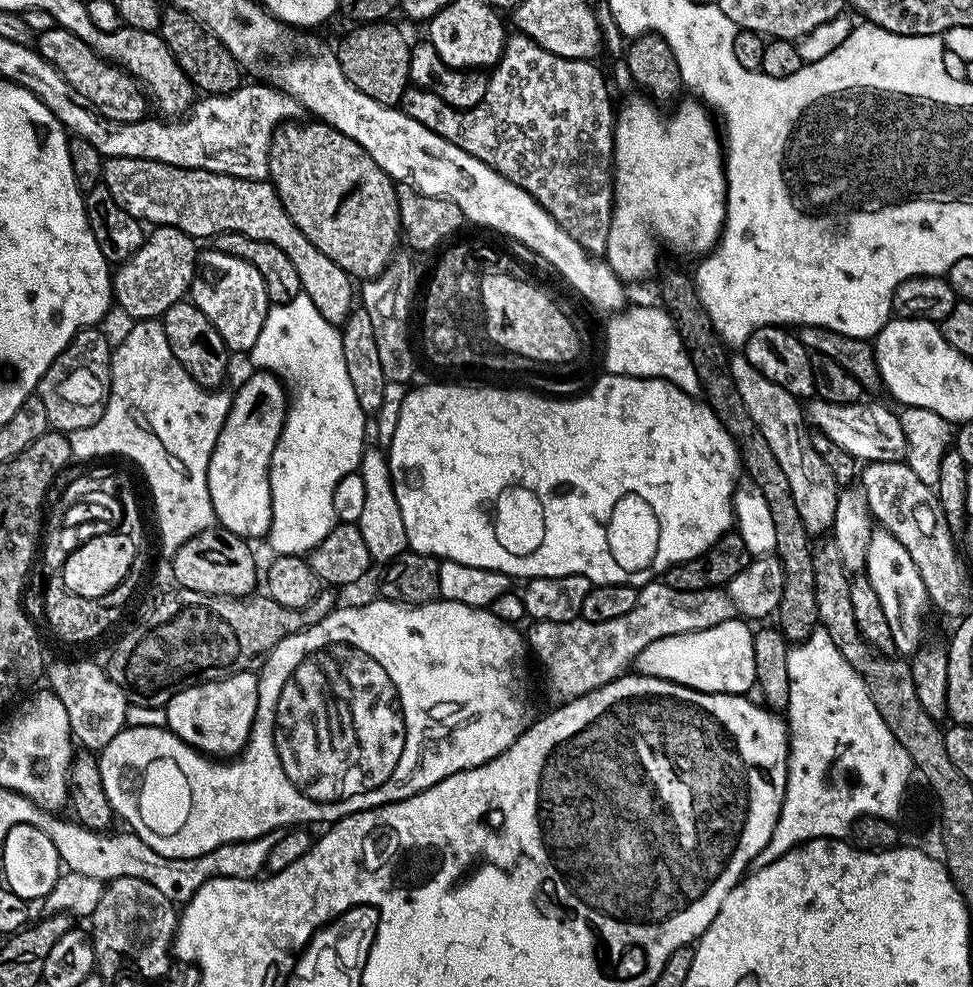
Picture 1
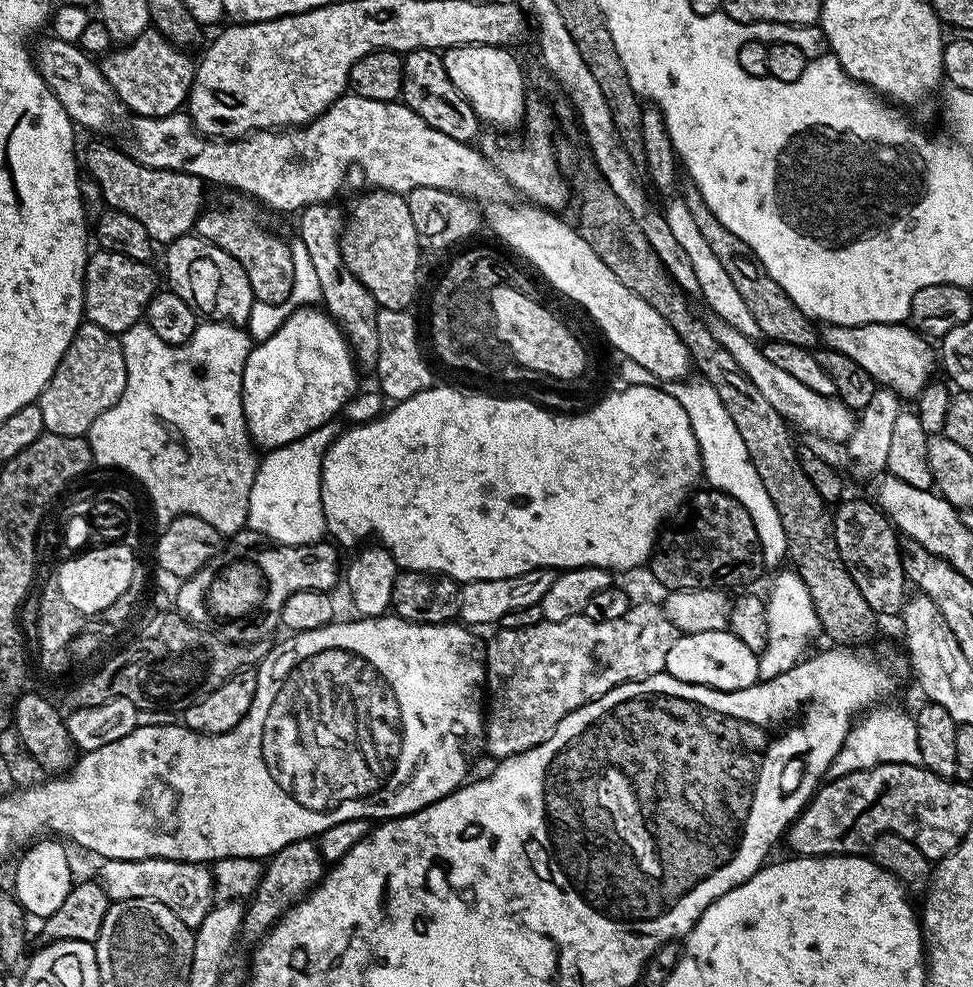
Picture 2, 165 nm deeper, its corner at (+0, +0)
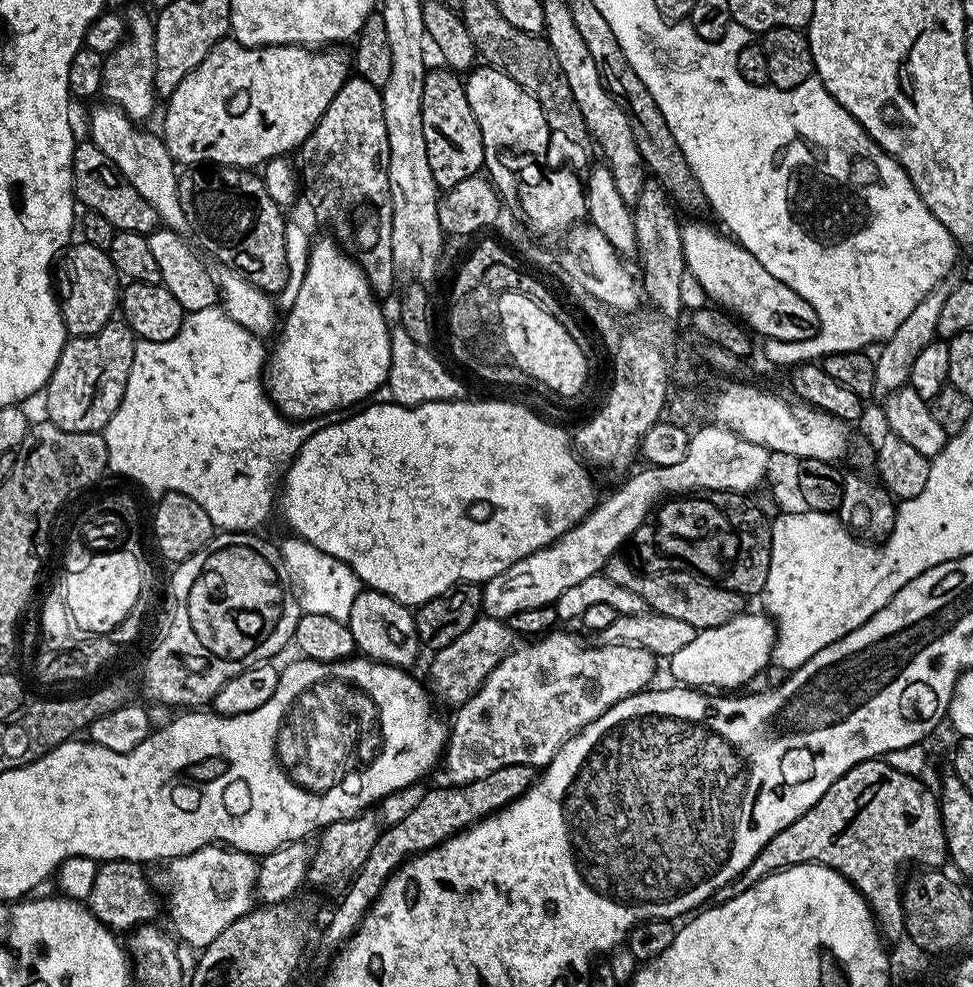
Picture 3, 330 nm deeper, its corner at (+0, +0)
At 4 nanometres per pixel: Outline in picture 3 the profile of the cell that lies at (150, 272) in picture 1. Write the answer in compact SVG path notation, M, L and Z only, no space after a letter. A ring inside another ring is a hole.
M73 243L67 249L68 293L62 296L60 312L64 315L64 330L69 337L89 336L102 330L117 315L122 295L122 277L107 251L93 244Z

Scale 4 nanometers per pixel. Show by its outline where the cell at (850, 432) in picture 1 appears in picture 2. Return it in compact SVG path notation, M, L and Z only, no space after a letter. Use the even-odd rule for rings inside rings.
M711 315L706 323L715 340L733 355L734 362L737 362L743 373L761 391L761 395L764 395L765 399L769 401L770 406L773 406L774 410L778 410L785 420L791 422L795 427L800 426L809 435L839 444L847 443L853 430L856 429L857 417L853 409L848 408L836 397L814 393L814 390L810 390L808 386L795 380L778 366L772 365L767 361L763 349L755 341L738 332L736 328L730 326L720 317Z

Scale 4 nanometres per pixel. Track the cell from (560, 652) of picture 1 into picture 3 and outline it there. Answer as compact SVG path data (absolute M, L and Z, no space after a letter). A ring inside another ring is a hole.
M553 630L539 638L533 639L531 642L524 642L521 646L516 646L509 651L504 658L496 666L494 670L490 670L490 674L482 682L481 686L473 694L473 696L460 707L455 709L452 724L450 720L450 731L448 733L448 743L446 751L442 757L442 768L448 771L447 778L453 785L466 784L474 782L475 779L483 778L494 770L500 770L502 767L514 766L515 764L532 764L537 770L543 769L554 758L554 754L565 742L570 739L575 732L581 732L590 722L594 722L594 718L598 718L602 714L606 714L606 710L610 710L610 706L614 706L622 698L632 696L636 692L645 691L653 683L652 679L656 676L657 657L646 648L641 648L634 643L601 643L594 642L587 648L584 644L576 644L576 640L568 632L560 632L561 630Z

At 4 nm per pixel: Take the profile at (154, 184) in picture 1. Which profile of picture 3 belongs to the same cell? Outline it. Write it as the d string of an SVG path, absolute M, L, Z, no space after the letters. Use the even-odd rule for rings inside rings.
M91 142L77 143L76 148L72 151L72 187L74 196L77 201L89 212L97 212L102 214L102 218L106 218L112 223L113 228L122 232L142 232L149 233L156 231L158 227L158 219L154 207L146 202L142 195L123 179L118 169L115 168L114 162L110 158L106 158L102 154L98 146Z

